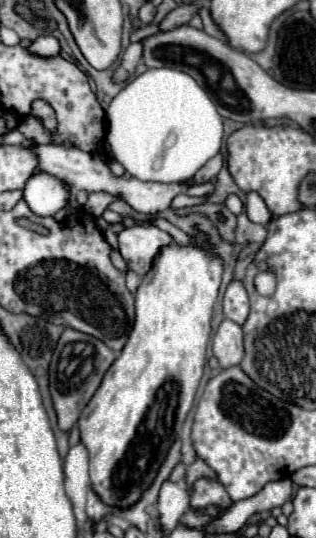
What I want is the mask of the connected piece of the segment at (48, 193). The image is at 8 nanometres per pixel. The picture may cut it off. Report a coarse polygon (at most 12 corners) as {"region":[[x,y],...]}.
{"region":[[39,173],[25,183],[23,199],[47,217],[67,205],[63,181]]}

